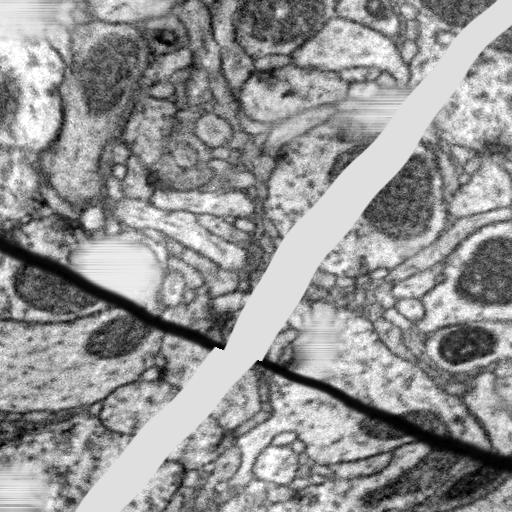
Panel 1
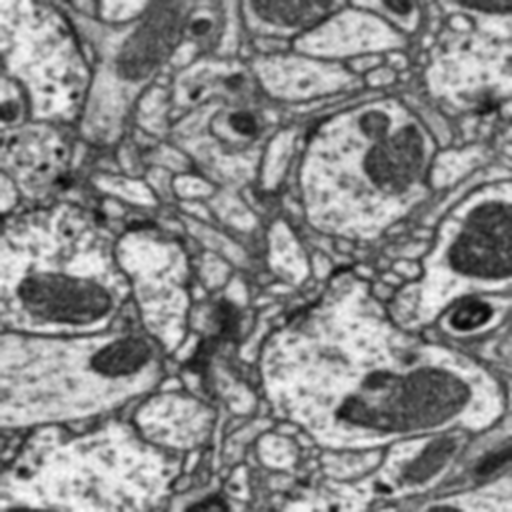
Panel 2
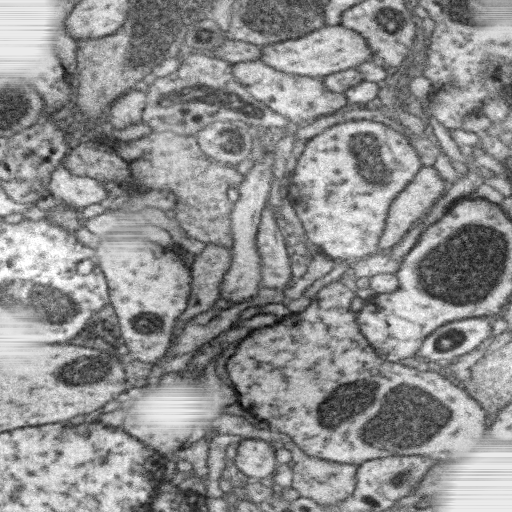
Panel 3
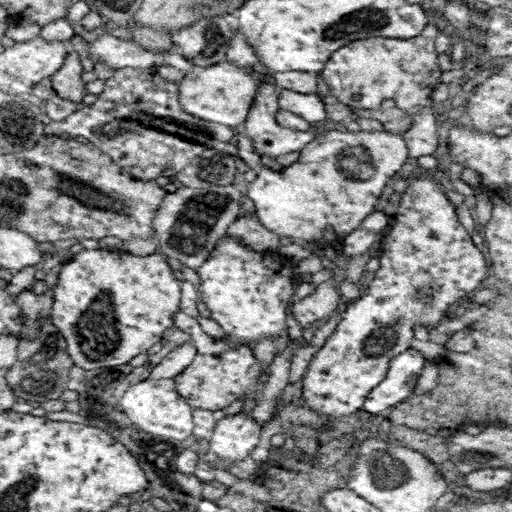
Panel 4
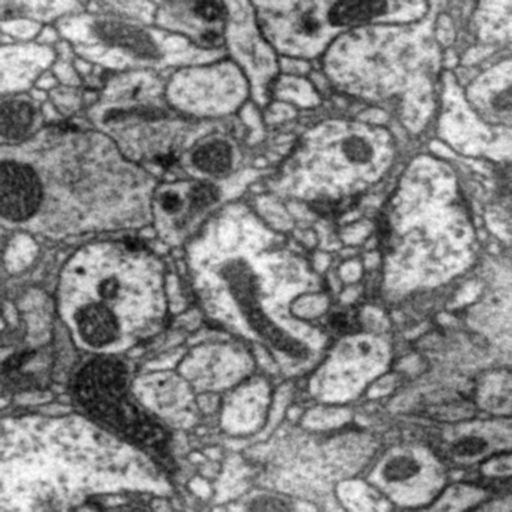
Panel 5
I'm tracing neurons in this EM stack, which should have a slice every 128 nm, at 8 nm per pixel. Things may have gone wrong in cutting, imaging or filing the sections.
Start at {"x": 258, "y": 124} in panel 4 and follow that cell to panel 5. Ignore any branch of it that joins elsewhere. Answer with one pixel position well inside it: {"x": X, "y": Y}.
{"x": 244, "y": 43}

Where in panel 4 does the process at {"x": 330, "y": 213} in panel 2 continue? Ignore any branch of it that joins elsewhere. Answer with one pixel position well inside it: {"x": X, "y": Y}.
{"x": 322, "y": 199}

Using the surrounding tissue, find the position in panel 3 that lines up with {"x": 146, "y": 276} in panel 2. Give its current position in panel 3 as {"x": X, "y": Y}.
{"x": 131, "y": 285}

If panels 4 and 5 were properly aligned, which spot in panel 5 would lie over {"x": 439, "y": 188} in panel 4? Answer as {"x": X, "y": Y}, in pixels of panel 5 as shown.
{"x": 445, "y": 175}

